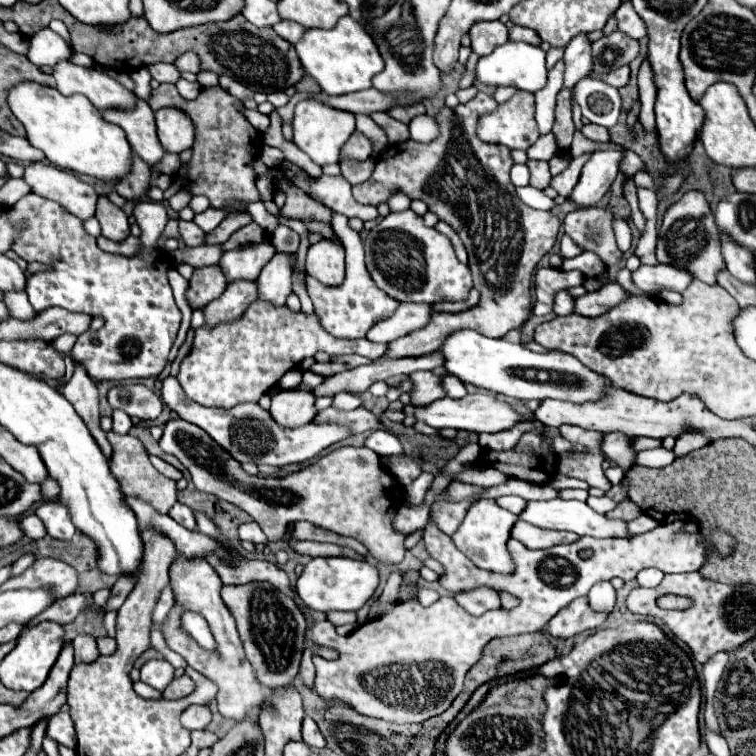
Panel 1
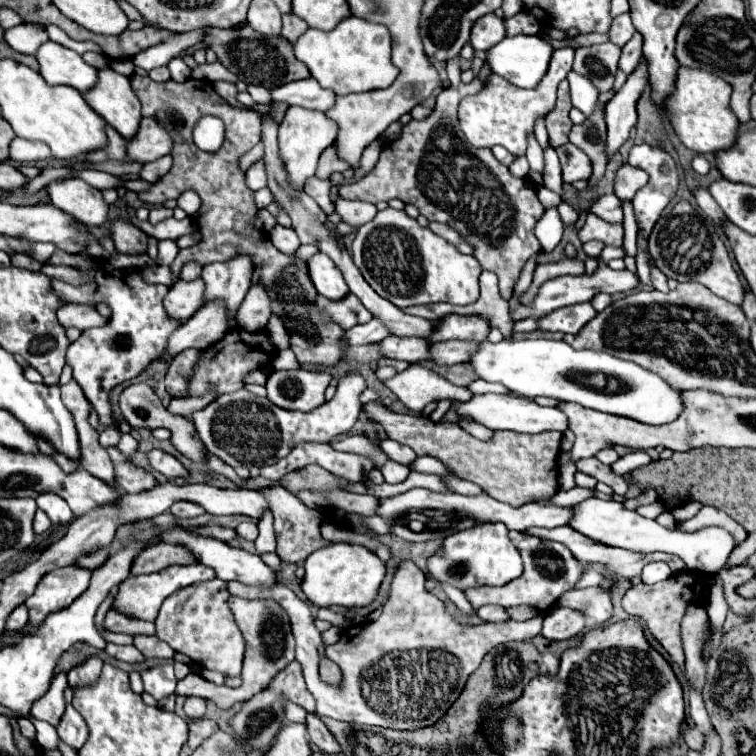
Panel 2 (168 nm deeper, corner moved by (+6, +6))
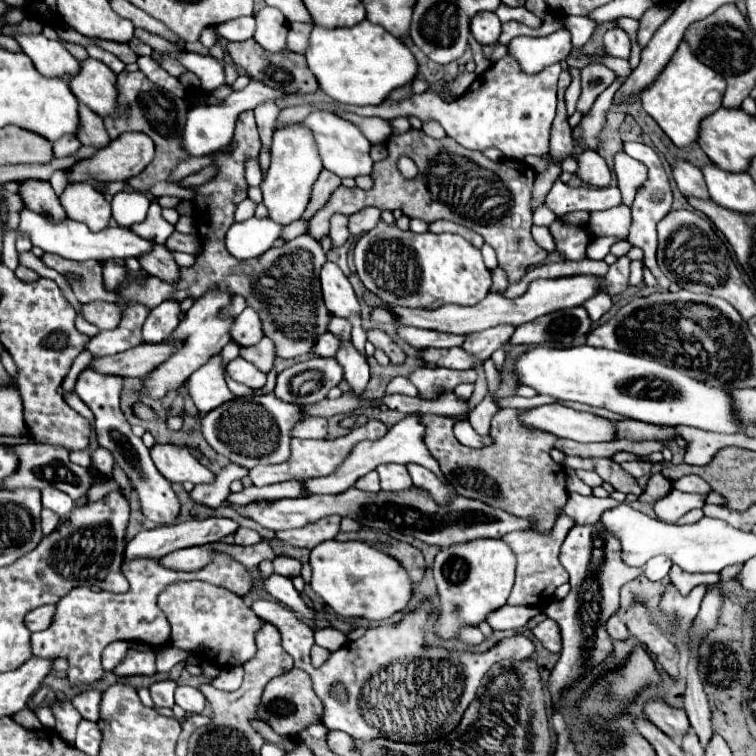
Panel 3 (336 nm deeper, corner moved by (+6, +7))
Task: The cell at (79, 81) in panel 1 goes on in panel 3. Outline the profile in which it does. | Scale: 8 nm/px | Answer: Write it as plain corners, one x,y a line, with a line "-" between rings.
14,34
22,52
34,62
36,70
44,76
68,78
78,72
78,60
58,42
48,40
44,34

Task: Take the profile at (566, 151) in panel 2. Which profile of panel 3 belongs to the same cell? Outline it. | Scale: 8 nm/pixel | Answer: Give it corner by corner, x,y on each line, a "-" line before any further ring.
586,150
586,152
580,154
580,158
578,158
578,176
586,184
598,186
598,188
608,186
610,180
612,180
604,158
594,150

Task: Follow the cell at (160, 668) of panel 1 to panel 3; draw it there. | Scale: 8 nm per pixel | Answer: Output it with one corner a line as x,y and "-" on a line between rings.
172,680
156,682
150,686
150,694
152,694
156,708
162,708
162,706
172,708
174,706
174,688
176,688
176,682
172,682

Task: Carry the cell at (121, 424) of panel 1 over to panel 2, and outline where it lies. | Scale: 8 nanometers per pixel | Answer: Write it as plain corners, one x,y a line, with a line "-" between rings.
108,425
106,429
100,431
100,441
102,441
104,447
118,445
118,441
120,441
120,429
116,425

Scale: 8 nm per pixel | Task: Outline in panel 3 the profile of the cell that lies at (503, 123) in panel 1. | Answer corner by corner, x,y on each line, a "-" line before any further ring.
504,56
500,58
498,62
494,62
488,70
486,70
486,76
484,72
472,82
472,86
454,102
446,102
442,100
440,96
436,96
434,92
424,92
424,94
410,94
408,98
404,100
386,100
384,104
380,106
364,106
364,108
356,108
354,106
354,114
360,114
360,116
380,116
384,120
394,120
394,118
410,118
410,116
416,116
418,120
422,122
438,122
446,134
450,138
454,138
460,146
468,148
468,150
484,150
484,148
498,148
502,150
502,154
506,158
516,158
516,160
522,160
524,156
528,154
548,154
550,152
550,126
552,126
552,120
554,120
554,114
556,114
556,82
558,82
558,74
560,74
562,66
560,64
550,64
546,66
540,74
526,74
518,68
516,64
516,58
514,56

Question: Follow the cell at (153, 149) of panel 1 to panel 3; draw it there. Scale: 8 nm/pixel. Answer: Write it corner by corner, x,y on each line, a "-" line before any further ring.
86,58
80,62
76,76
70,76
68,84
72,94
96,114
104,116
114,112
116,106
116,74
100,60

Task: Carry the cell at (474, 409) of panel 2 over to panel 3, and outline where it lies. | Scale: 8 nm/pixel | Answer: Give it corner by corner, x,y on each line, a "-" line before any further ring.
562,404
538,406
520,414
522,422
532,428
542,428
558,438
576,442
610,442
616,440
616,424
590,412
578,412

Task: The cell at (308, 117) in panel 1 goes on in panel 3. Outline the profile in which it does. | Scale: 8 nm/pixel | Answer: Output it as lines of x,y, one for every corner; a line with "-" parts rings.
292,124
288,128
276,130
272,140
272,164
260,184
262,204
268,208
268,218
282,226
300,220
310,202
312,186
320,170
322,162
318,162
318,148
310,132
306,132
306,128
302,128
300,124

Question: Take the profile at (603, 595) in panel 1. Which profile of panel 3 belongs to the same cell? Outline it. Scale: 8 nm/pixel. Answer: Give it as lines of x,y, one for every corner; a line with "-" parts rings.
612,616
606,624
608,628
608,634
612,636
612,640
628,640
630,634
628,634
628,628
618,620
618,616

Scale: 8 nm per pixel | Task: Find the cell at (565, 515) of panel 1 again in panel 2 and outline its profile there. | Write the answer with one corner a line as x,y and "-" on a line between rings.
590,497
582,503
572,505
572,517
570,517
568,525
572,529
580,531
582,535
586,535
598,543
604,543
604,545
624,547
630,551
674,553
680,559
684,559
684,563
690,571
702,573
702,575
714,575
718,569
722,569
726,565
730,551
734,549
734,539
724,529
706,527
696,533
682,533
678,529
666,529
666,527
658,525
656,521
638,515
636,511
628,511
622,503
604,501
598,497

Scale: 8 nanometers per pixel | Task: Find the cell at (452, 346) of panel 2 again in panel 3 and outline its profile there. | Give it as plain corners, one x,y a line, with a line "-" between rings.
500,324
476,334
468,334
466,336
466,344
462,346
466,352
470,352
472,356
478,356
482,360
488,360
500,346
504,346
510,336
514,334
514,326
510,324

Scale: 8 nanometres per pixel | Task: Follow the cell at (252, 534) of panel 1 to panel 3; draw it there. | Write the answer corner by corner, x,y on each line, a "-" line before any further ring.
238,528
238,532
234,534
234,544
238,546
250,546
250,544
258,544
262,538
258,532
250,530
250,528

